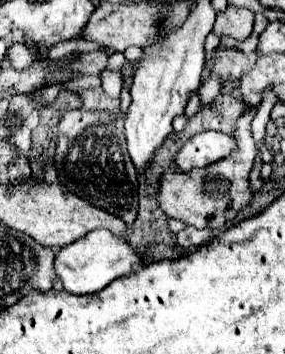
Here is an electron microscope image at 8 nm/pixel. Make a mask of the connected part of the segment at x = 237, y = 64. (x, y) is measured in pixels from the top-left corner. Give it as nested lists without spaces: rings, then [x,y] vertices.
[[[218,45],[208,61],[212,75],[220,75],[222,83],[230,83],[240,79],[242,73],[250,71],[256,63],[256,53],[242,53],[236,47],[222,47]]]

